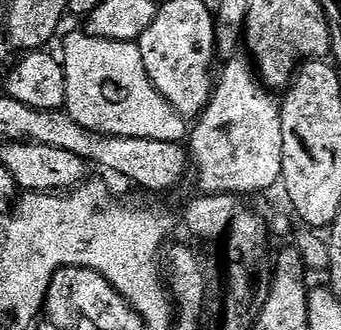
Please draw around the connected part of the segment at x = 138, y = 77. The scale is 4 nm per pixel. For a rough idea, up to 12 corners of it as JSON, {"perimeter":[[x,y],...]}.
{"perimeter":[[71,34],[65,112],[95,134],[182,143],[138,42]]}

